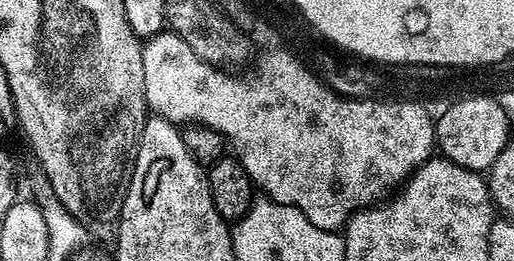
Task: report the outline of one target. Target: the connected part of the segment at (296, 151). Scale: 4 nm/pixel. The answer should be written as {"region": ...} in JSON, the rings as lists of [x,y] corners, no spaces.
{"region":[[[160,31],[146,43],[150,48],[143,43],[142,61],[147,109],[175,126],[216,130],[228,141],[251,181],[266,191],[263,193],[273,194],[277,204],[291,204],[300,209],[312,223],[320,226],[320,230],[338,232],[358,209],[369,208],[389,197],[435,155],[436,120],[433,115],[423,115],[423,111],[409,104],[378,106],[334,100],[334,96],[314,83],[312,73],[306,75],[302,68],[291,63],[288,54],[263,55],[255,76],[233,76],[230,73],[233,71],[199,60],[192,46],[175,32]]]}

